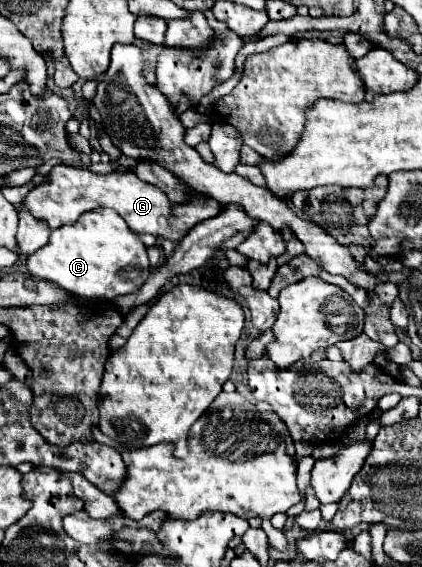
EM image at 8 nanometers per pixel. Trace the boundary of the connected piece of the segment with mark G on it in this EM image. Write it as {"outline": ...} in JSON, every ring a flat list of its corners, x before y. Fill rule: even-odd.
{"outline":[[66,165,54,167,50,173,50,181,30,191,22,205,34,217,46,219,50,229,76,223,80,213,86,213,86,209,108,207,120,213,120,217,134,233,150,233,154,237,170,241,180,241,194,225,216,217,226,207,202,193,192,193,192,201,184,201,184,205,172,205,168,197,160,189,156,189,156,185,148,185,146,181,138,179,134,171,112,171,108,175,98,175,88,169,74,169]]}

